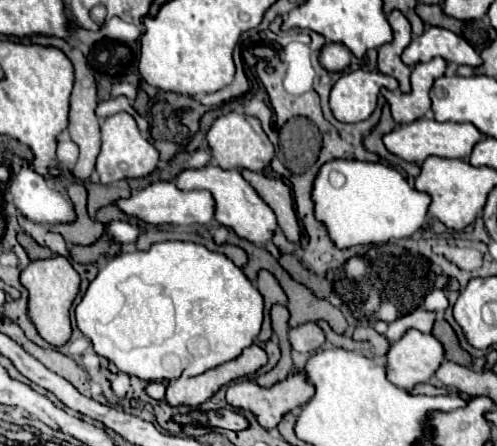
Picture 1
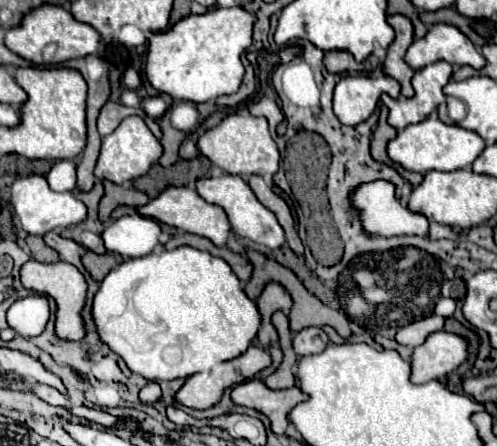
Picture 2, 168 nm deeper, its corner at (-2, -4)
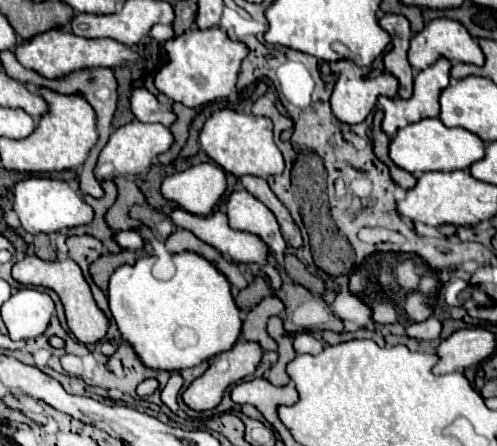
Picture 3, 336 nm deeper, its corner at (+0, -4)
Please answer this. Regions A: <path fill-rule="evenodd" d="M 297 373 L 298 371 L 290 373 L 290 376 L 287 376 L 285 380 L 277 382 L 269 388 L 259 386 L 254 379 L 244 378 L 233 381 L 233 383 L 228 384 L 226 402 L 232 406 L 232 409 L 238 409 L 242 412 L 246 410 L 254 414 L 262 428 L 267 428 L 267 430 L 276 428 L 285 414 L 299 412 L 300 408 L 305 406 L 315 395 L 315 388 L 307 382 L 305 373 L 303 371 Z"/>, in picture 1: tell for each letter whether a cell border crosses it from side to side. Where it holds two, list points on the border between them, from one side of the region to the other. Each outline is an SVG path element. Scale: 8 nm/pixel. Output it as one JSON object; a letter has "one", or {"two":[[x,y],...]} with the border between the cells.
{"A":"one"}

